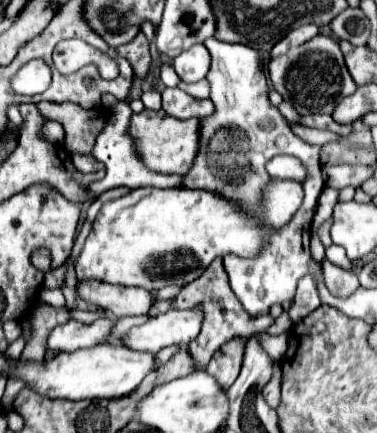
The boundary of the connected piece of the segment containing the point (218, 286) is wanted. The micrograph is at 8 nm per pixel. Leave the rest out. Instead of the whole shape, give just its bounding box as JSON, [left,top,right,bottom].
[173,259,275,371]

